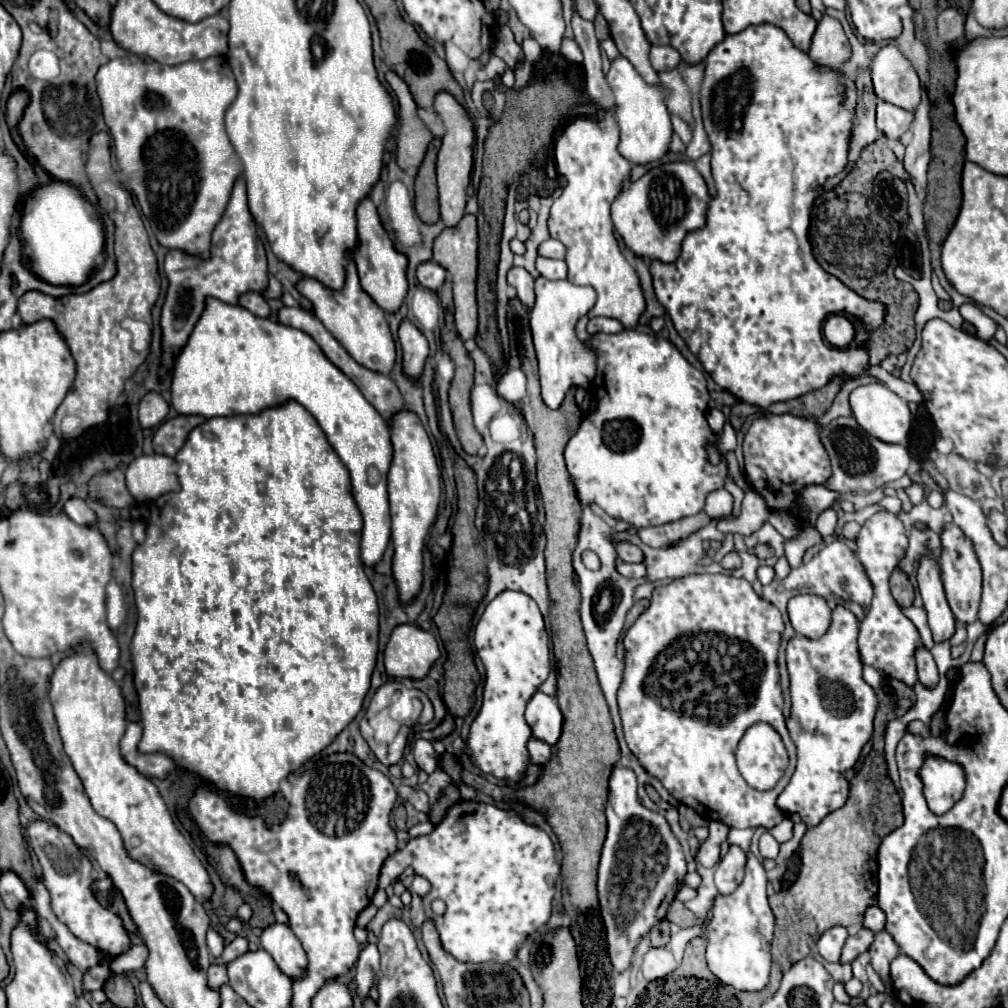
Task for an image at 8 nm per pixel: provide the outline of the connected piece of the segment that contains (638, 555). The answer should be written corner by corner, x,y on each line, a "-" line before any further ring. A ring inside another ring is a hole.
618,542
616,550
620,552
620,560
624,560
624,562
644,562
642,550
630,542

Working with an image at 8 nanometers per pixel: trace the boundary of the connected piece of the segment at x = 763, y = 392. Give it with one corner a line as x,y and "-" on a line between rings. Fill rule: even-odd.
772,24
748,26
746,30
742,30
738,34
728,34
722,42
718,42
710,50
708,58
706,58
706,74
704,74
702,88
700,88
700,104
702,104
704,130
706,130
710,146
712,146
710,152
712,152
712,176
714,176
714,184
716,184
716,196
708,204
706,224
694,232
688,232
686,238
682,240
682,250
680,250
680,256
676,258
676,262
664,264
660,260
648,260
648,266
650,266
652,282
654,282
656,298
670,314
676,332
688,344
690,352
698,356
704,370
712,376
712,380
718,386
722,386
724,390
730,390
732,394
736,394
736,398
742,402
766,408
774,402
800,398
812,390
822,388
836,376
846,376
846,378
853,379
858,376
866,376
866,374
880,380
882,384
886,384
902,400
914,402
914,404
922,402
922,394
914,384
908,384
908,382
892,376
882,366
872,366
868,362
868,352
866,352
864,344
856,346
856,348
852,348
852,346
850,348
832,348
830,344
824,342
824,336
822,336
822,322
830,314
852,316
862,324
864,330
880,328
886,318
886,306
882,302
874,302
874,300
866,300
866,298
858,296
854,290
850,290
846,284
842,284
836,276
828,274
818,264
818,260
812,254
812,246
810,246
810,238
808,238
810,210
812,210
814,200
818,198
820,186
828,178
844,172
844,168
848,164
848,150
850,150
850,138
852,138
852,128
854,128
856,102
858,102
856,84
848,76
844,76
842,72
836,72
834,68
822,68
816,62
812,62
812,58
806,52
798,50
792,44
792,40
786,36
786,32
782,28
772,26

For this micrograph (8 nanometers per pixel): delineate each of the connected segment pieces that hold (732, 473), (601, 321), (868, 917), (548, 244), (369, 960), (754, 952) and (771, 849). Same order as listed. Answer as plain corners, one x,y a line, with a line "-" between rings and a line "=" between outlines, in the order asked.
728,452
728,454
726,454
726,466
728,466
728,478
730,478
734,484
738,484
744,492
748,492
750,486
748,486
748,482
744,480
744,472
740,470
734,452
=
596,317
589,320
587,331
594,335
599,332
603,333
619,333
623,330
622,324
611,318
=
870,906
864,912
864,922
862,922
864,928
872,930
874,934
878,934
878,932
884,930
884,924
886,924
886,916
884,916
884,912
878,906
=
550,238
550,240
546,240
546,242
540,244
538,254
540,256
548,256
548,258
564,258
566,256
566,248
564,248
562,242
=
368,944
360,952
358,962
356,962
356,992
358,992
358,996
362,1000
366,998
368,990
372,988
378,970
380,970
380,954
378,954
378,948
376,948
376,944
=
746,852
746,874
742,884
730,896
716,896
712,918
706,926
706,960
712,974
736,990
762,990
770,974
770,942
774,934
774,916
766,896
766,870
762,862
=
770,832
760,836
760,856
762,858
776,858
778,856
778,846
780,844
776,842
776,838

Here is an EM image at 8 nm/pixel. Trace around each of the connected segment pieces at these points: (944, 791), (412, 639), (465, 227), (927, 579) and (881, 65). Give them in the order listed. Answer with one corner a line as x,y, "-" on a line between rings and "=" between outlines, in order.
926,756
918,776
924,784
924,798
928,808
936,816
948,812
960,800
960,792
966,788
966,772
962,764
940,756
=
402,624
394,628
386,644
384,668
390,678
422,680
438,658
438,642
430,632
=
466,214
458,226
444,228
442,234
434,240
434,262
446,268
452,274
454,284
454,304
456,304
456,330
462,340
474,338
478,328
478,310
476,310
476,248
478,248
478,234
476,234
476,218
=
924,556
918,568
918,588
924,600
924,610
928,614
928,626
932,630
934,642
944,642
954,636
956,620
946,602
940,568
932,556
=
892,44
884,46
872,62
872,80
876,96
884,102
914,110
920,102
922,86
910,60

